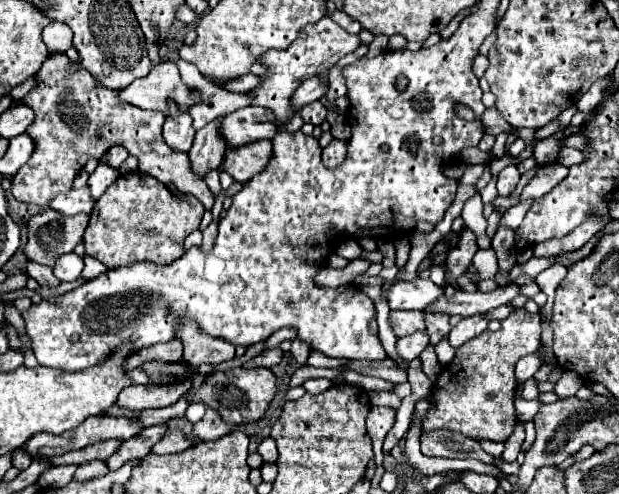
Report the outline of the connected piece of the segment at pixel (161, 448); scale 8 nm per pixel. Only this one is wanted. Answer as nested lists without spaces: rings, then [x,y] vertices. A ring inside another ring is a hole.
[[[168,429],[166,431],[166,439],[162,439],[162,443],[158,443],[152,449],[152,453],[156,453],[156,455],[168,455],[168,453],[180,453],[180,451],[184,451],[188,447],[192,447],[192,441],[188,441],[182,431]]]

